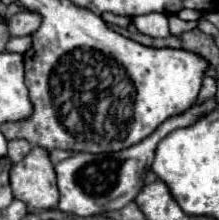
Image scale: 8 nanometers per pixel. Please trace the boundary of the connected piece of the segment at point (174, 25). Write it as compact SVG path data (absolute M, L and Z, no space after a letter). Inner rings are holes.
M170 17L170 33L174 37L178 37L178 35L190 31L190 29L194 29L196 25L198 25L198 21L182 21L180 17Z

